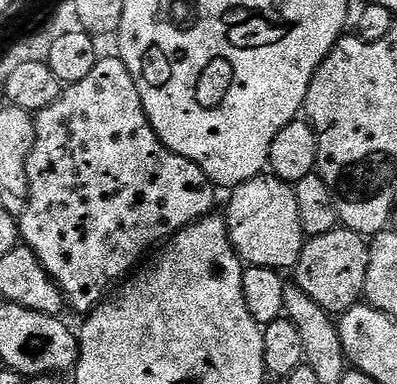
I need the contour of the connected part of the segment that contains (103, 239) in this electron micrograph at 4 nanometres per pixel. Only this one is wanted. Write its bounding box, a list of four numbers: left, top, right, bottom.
[18,55,217,314]

